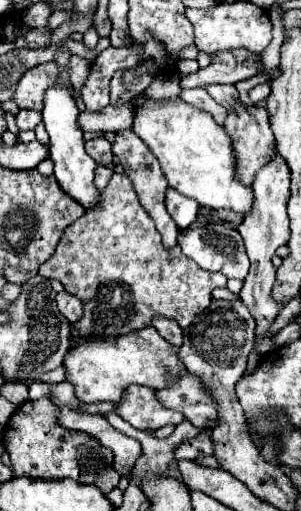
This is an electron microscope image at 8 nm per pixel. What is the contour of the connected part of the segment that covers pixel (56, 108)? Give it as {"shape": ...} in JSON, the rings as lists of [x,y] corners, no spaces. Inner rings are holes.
{"shape":[[[62,50],[56,56],[56,64],[60,68],[60,76],[56,86],[52,86],[46,92],[44,98],[44,126],[50,134],[50,158],[54,162],[54,176],[58,180],[58,184],[62,186],[64,192],[70,194],[70,198],[74,198],[76,202],[80,202],[84,206],[84,210],[92,210],[100,204],[100,190],[94,186],[94,168],[96,162],[86,154],[84,150],[84,138],[82,138],[82,130],[78,128],[76,122],[76,102],[68,92],[68,60],[70,60],[70,52]]]}

